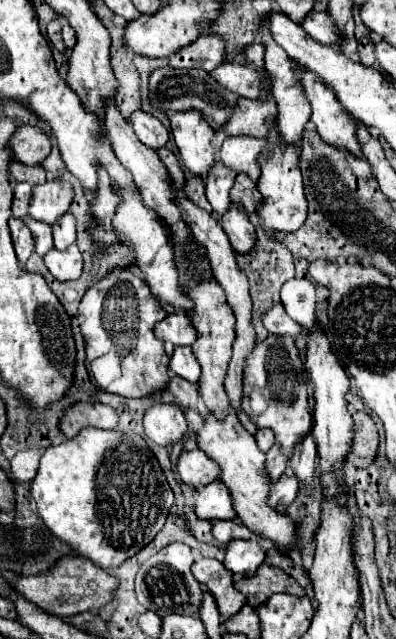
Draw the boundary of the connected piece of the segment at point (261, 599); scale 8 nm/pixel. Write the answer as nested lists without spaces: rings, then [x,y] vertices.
[[[262,564],[258,568],[256,576],[236,580],[234,586],[236,586],[236,590],[240,590],[248,598],[248,604],[252,608],[264,604],[276,592],[304,596],[304,588],[292,576],[288,576],[284,570],[268,566],[268,564]]]

